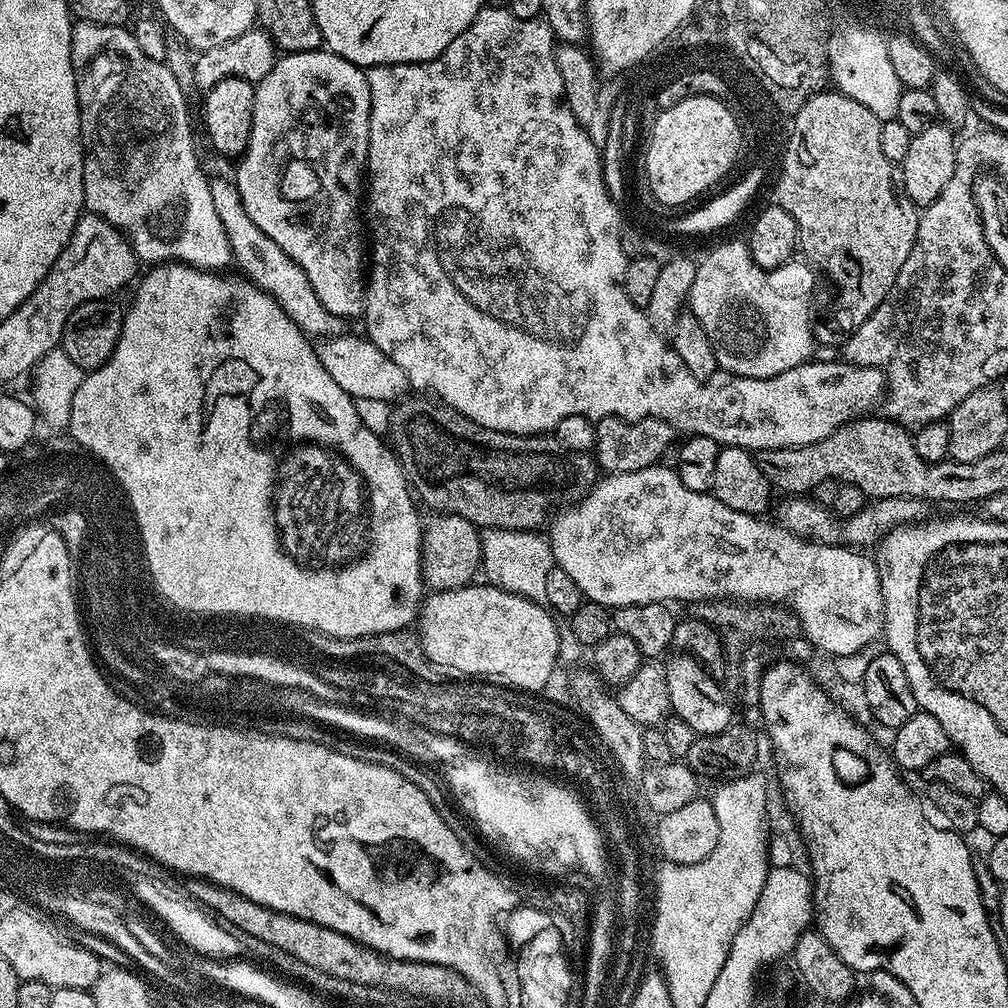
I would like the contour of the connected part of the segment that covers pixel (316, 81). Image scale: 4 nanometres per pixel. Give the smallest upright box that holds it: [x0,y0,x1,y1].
[234,50,372,318]

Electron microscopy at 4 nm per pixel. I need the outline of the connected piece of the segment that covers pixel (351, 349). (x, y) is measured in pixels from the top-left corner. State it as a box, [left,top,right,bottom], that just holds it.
[319,335,410,402]

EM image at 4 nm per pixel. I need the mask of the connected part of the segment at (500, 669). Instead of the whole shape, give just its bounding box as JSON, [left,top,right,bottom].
[418,582,560,694]

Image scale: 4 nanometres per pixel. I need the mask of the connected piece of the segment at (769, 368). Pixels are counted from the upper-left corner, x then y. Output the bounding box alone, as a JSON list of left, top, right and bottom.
[688,239,817,378]

